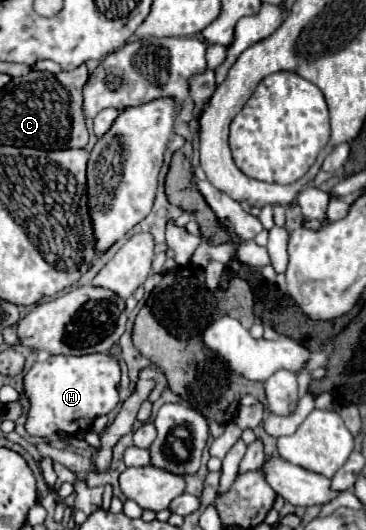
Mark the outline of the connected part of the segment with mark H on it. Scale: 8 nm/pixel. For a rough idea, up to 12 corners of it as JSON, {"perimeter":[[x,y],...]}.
{"perimeter":[[108,354],[42,356],[24,376],[32,436],[86,432],[118,404]]}

